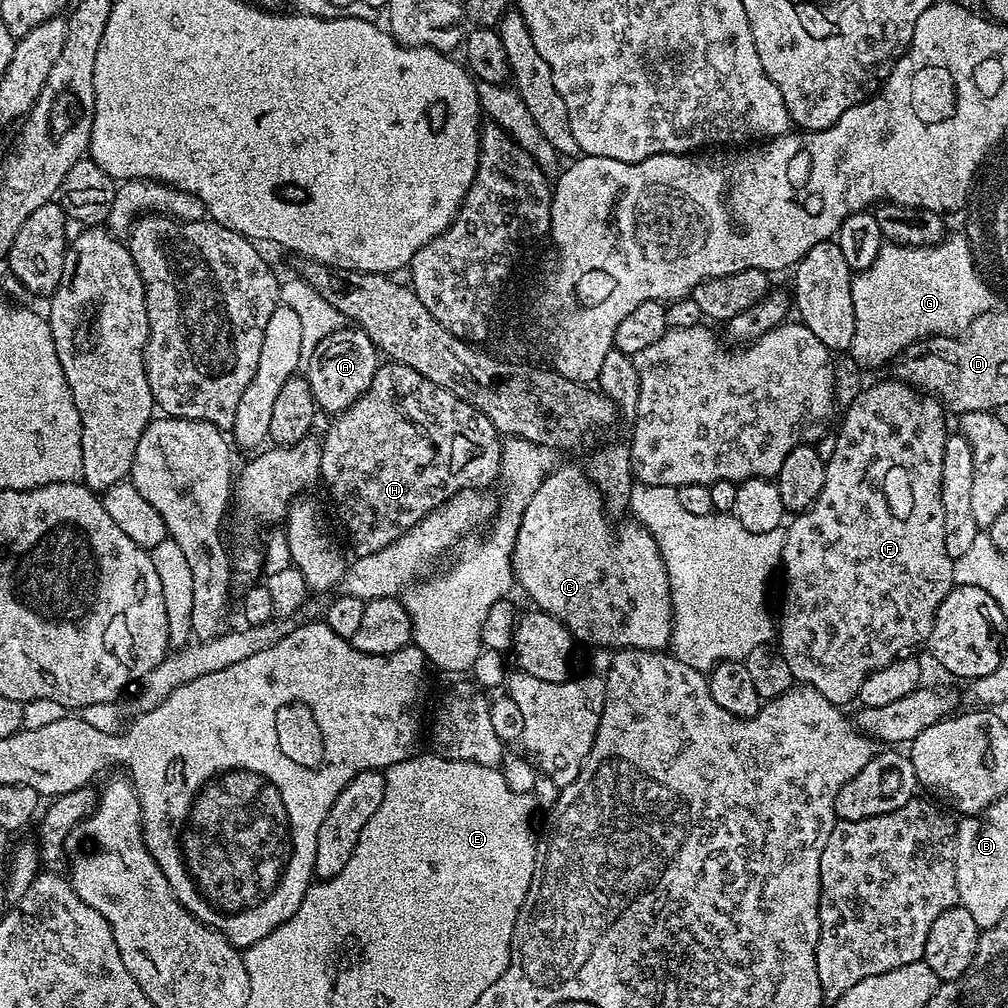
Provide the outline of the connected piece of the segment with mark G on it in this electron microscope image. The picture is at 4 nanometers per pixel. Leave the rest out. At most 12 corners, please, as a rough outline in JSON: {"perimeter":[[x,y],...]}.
{"perimeter":[[962,239],[853,275],[850,360],[882,367],[984,309]]}

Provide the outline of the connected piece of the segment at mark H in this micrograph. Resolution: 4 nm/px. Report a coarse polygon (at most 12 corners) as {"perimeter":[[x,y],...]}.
{"perimeter":[[395,362],[322,436],[356,556],[500,475],[494,422]]}

